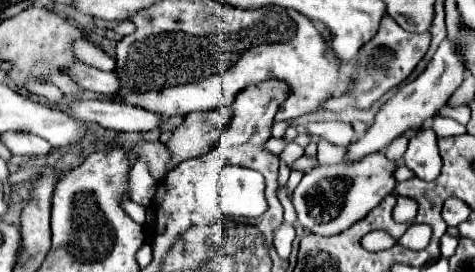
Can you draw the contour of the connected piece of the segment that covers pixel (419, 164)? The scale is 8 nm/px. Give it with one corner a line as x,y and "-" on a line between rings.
433,129
417,131
409,139
409,147
403,155
403,161
423,181
433,181
439,177
443,163
439,157
437,135
433,133

